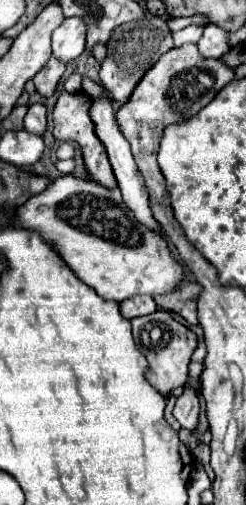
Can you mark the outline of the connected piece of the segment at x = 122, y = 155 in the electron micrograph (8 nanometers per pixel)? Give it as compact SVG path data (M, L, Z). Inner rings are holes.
M107 95L101 97L101 99L93 99L93 111L91 111L91 117L93 117L95 129L97 129L97 137L101 139L101 143L103 143L105 149L107 149L107 155L109 155L113 173L115 173L115 177L117 177L119 191L123 193L125 205L133 211L135 219L137 219L141 225L145 225L147 229L151 229L153 233L157 233L157 235L163 237L161 227L159 227L159 223L155 221L151 209L149 209L149 197L147 197L147 189L145 189L145 185L143 185L143 177L141 177L141 173L139 173L139 169L137 169L137 165L135 165L135 159L133 159L133 155L131 155L131 149L129 149L127 139L123 137L123 133L119 131L119 127L117 127L117 123L115 123L113 113L115 113L115 109L113 109L113 103L111 103L111 99L109 99Z

